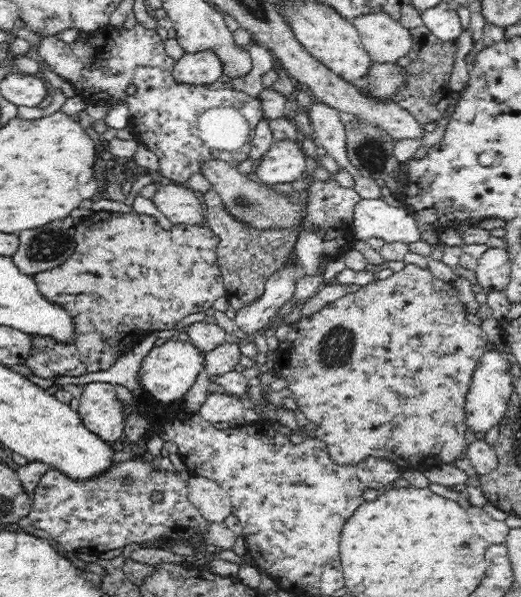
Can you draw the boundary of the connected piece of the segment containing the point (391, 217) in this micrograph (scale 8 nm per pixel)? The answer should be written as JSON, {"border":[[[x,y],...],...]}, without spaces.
{"border":[[[379,196],[357,202],[353,225],[357,240],[375,237],[409,245],[420,239],[412,213],[405,206],[390,206]]]}

